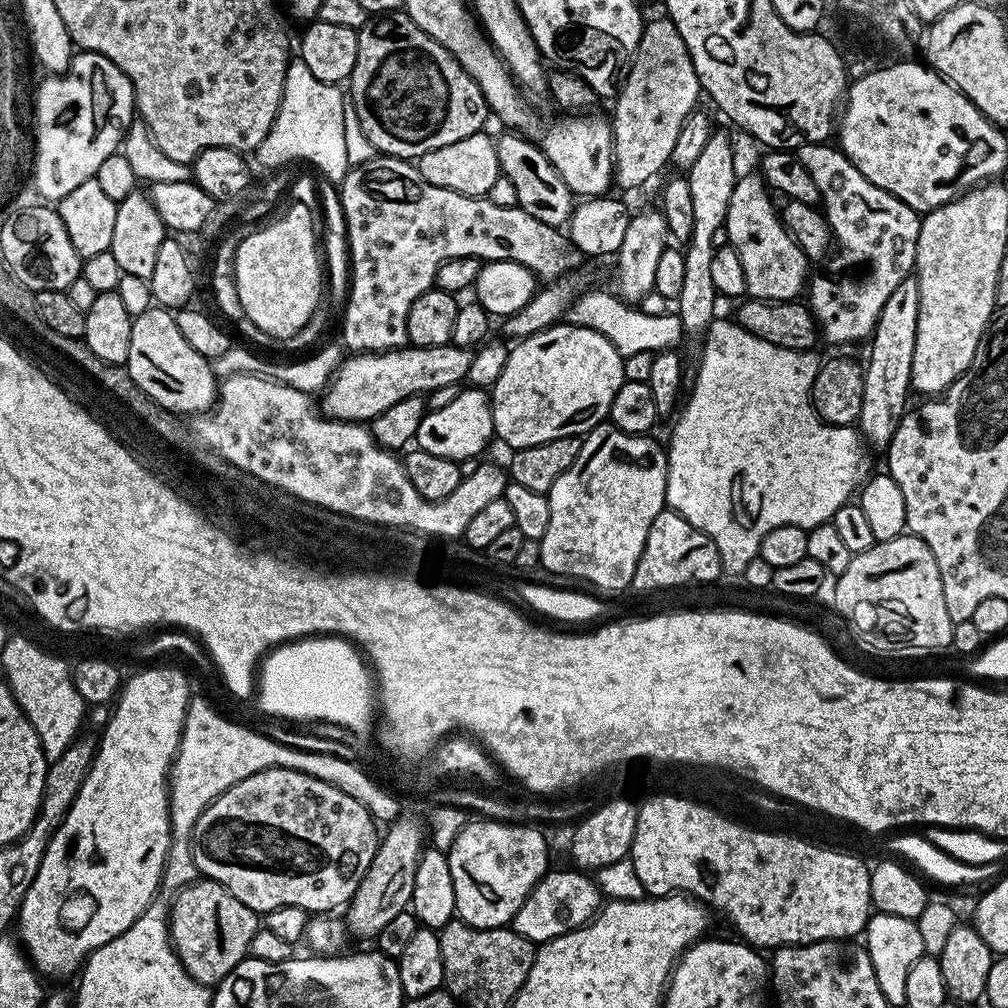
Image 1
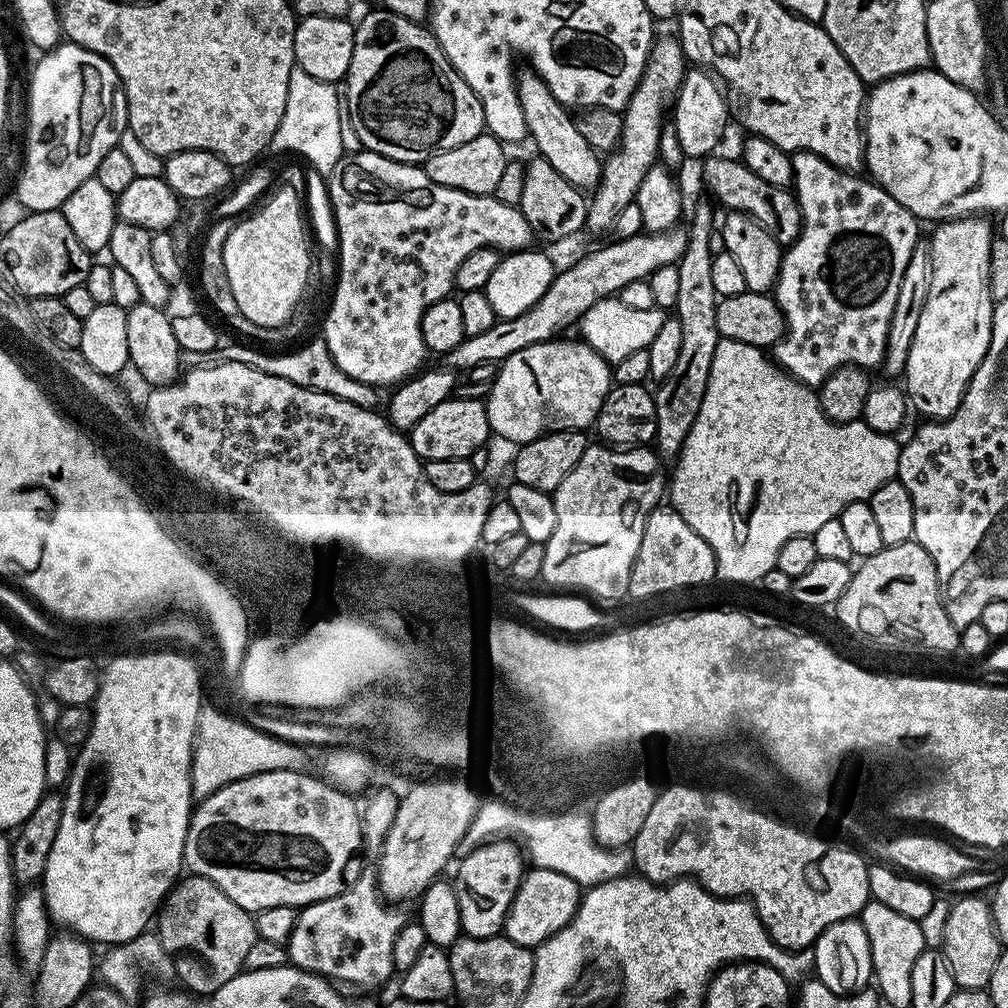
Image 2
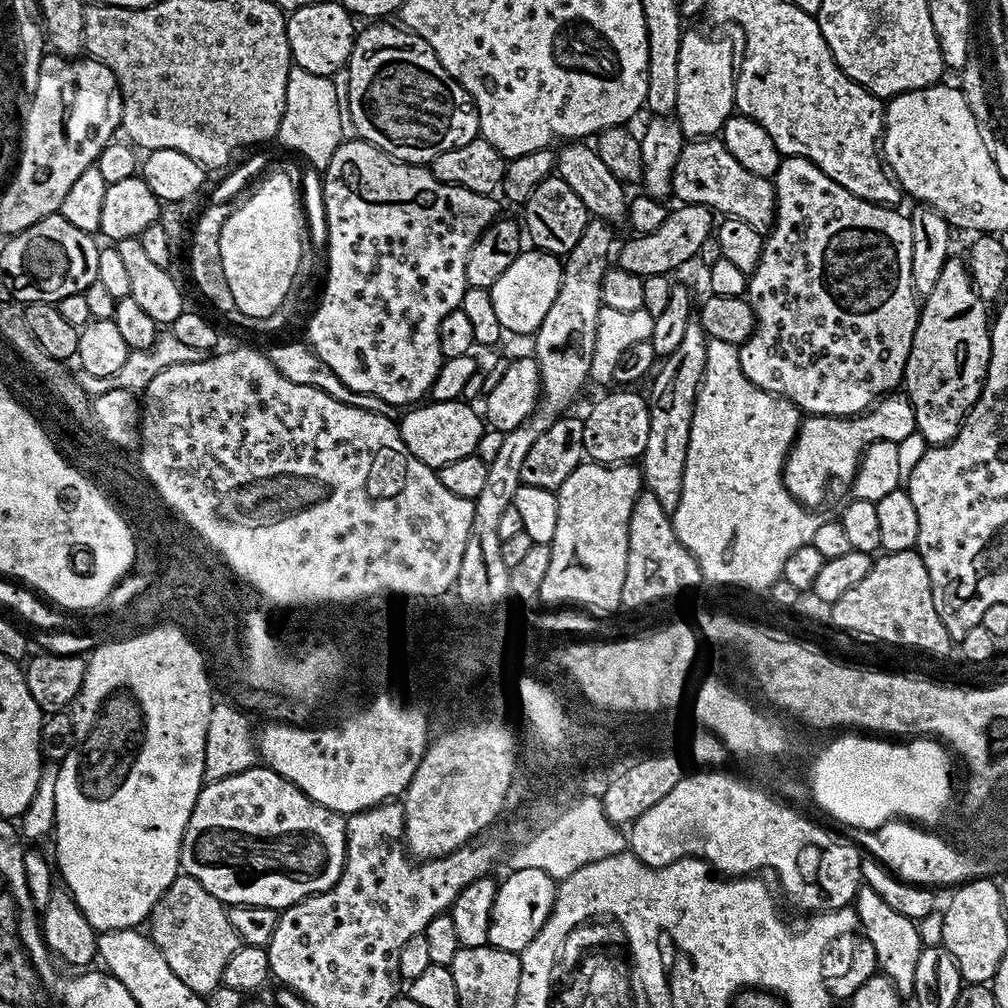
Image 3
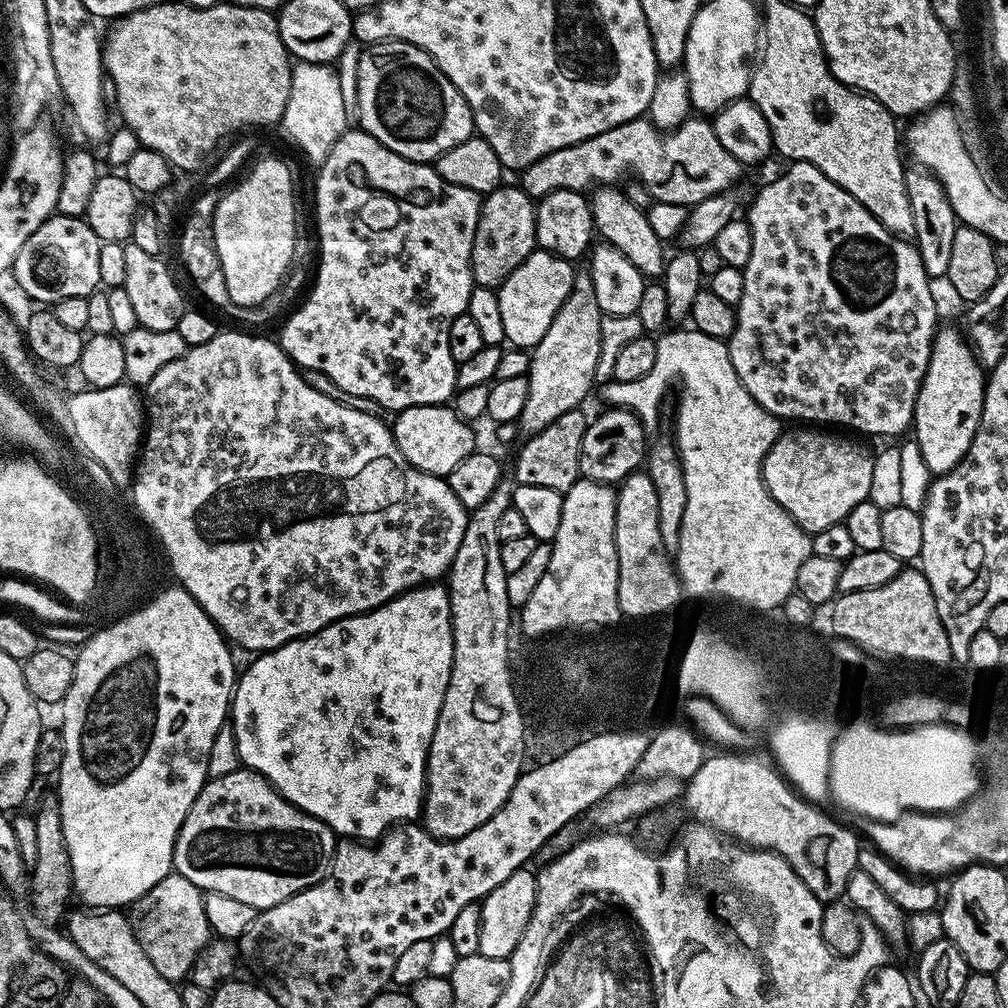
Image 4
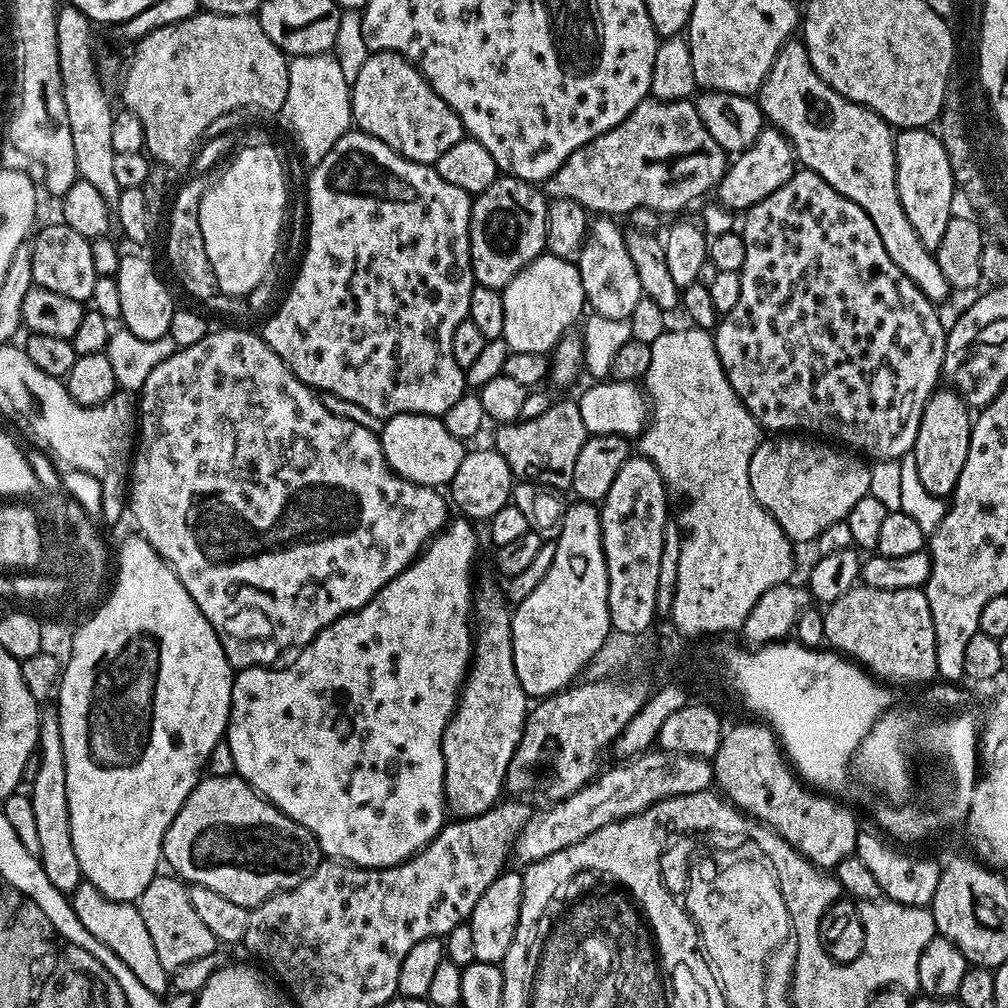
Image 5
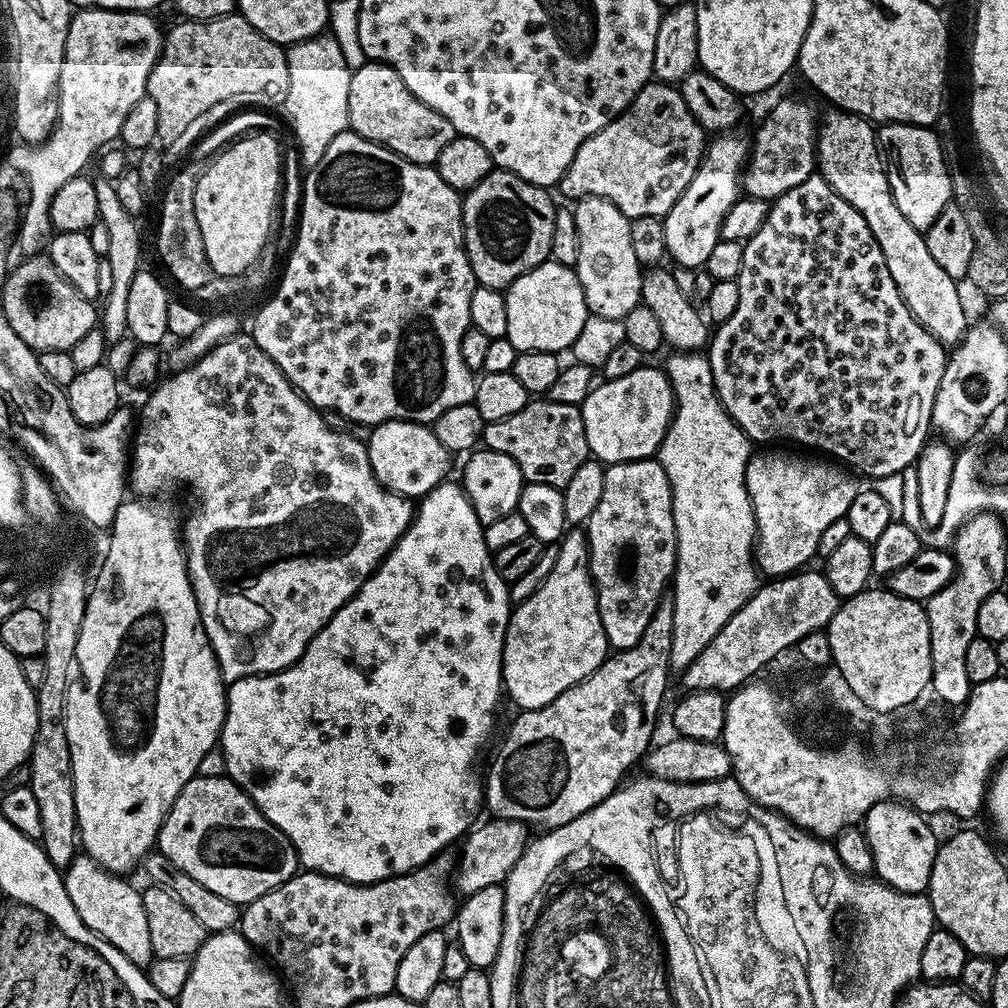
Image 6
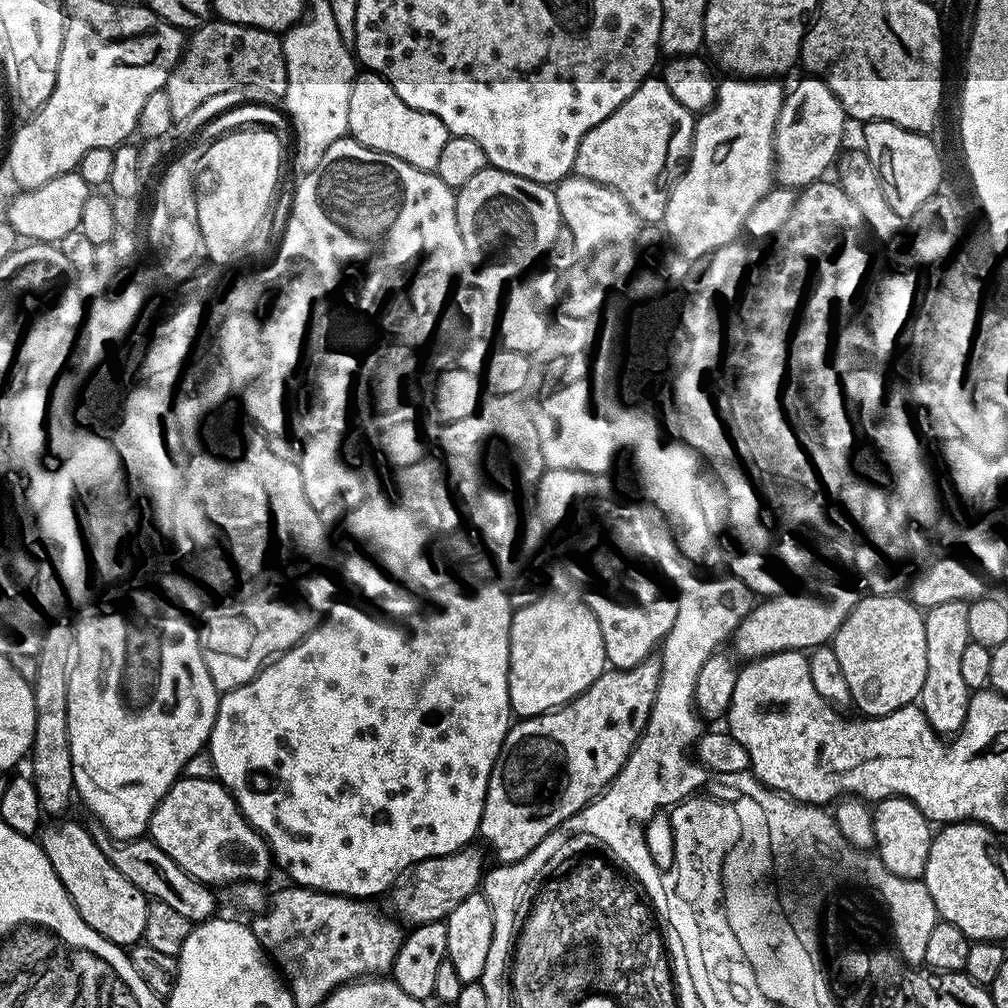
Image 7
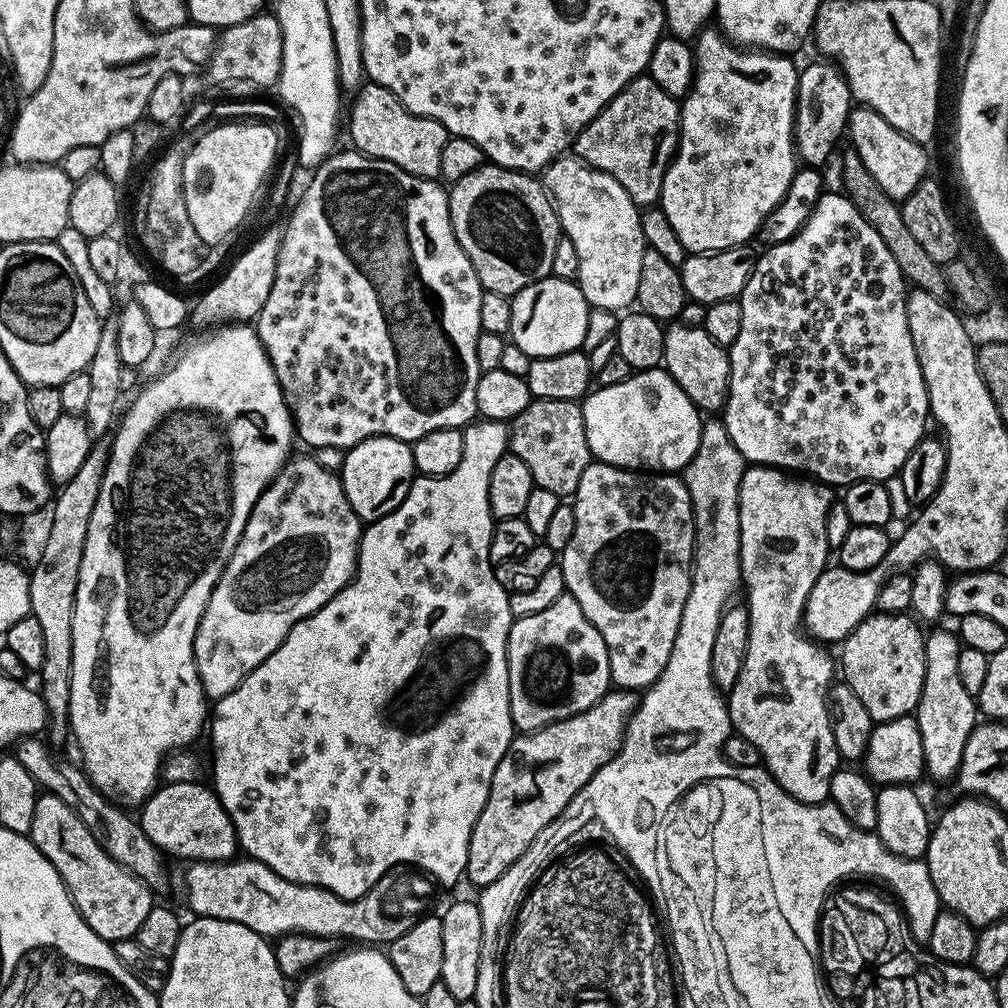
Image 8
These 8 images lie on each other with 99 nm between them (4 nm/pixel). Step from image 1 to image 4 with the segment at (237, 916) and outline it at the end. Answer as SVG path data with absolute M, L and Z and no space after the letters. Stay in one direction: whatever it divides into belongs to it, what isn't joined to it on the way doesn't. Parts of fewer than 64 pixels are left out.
M176 871L168 873L158 886L154 886L148 891L146 905L148 909L144 912L144 928L142 924L142 936L148 946L148 951L156 957L156 965L162 970L162 974L173 978L188 976L192 972L192 967L200 960L200 955L208 948L208 943L214 940L214 933L210 922L206 916L206 906L204 905L204 892L190 878L182 878Z

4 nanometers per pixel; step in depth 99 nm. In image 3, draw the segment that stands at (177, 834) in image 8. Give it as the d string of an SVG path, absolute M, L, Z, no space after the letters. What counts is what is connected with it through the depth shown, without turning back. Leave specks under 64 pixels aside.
M253 766L233 776L205 783L200 789L190 822L186 822L180 867L225 906L249 904L283 910L313 892L325 892L336 885L344 872L348 845L344 821L341 813L314 802L273 768Z

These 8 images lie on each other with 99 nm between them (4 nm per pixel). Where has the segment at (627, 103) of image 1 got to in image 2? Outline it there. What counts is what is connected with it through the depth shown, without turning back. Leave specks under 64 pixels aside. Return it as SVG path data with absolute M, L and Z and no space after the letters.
M657 35L652 41L651 50L648 51L648 61L642 78L630 102L622 110L624 125L618 150L607 153L600 169L600 182L588 200L588 213L584 223L587 231L604 232L611 224L613 227L619 221L622 210L626 210L626 206L634 203L642 186L642 178L646 178L650 169L657 167L660 135L666 126L666 117L680 93L685 71L686 61L679 39L675 35Z

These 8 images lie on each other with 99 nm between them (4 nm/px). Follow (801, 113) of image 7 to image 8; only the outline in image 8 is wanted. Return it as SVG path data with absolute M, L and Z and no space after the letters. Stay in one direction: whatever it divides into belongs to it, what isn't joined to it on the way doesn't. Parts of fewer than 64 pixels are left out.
M817 60L799 71L796 88L796 116L793 124L793 143L796 155L805 165L821 166L836 146L836 139L847 129L848 116L853 105L852 92L843 72L828 60Z

